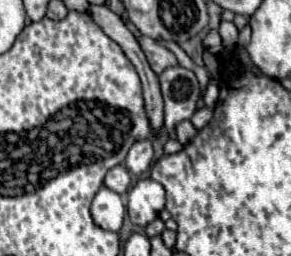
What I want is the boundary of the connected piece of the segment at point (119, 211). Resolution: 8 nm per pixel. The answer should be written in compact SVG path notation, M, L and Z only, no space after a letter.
M102 187L92 201L92 217L96 225L110 231L118 231L122 227L124 215L126 215L124 199L116 191Z

